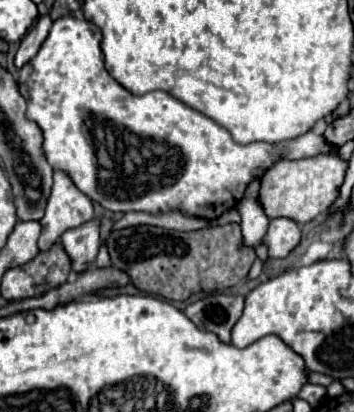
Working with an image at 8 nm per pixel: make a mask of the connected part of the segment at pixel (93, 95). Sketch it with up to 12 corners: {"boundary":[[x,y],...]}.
{"boundary":[[58,18],[26,116],[106,210],[214,220],[258,170],[338,154],[314,132],[242,146],[168,92],[106,72]]}

